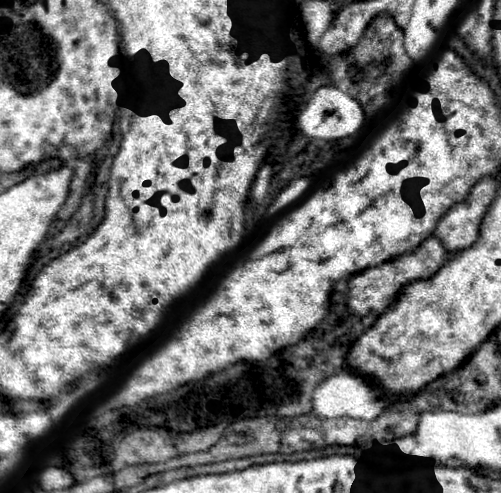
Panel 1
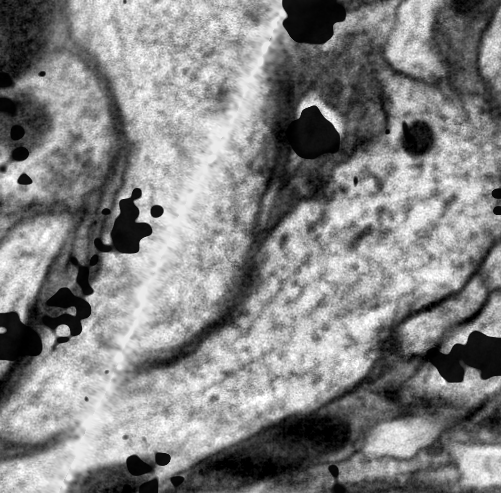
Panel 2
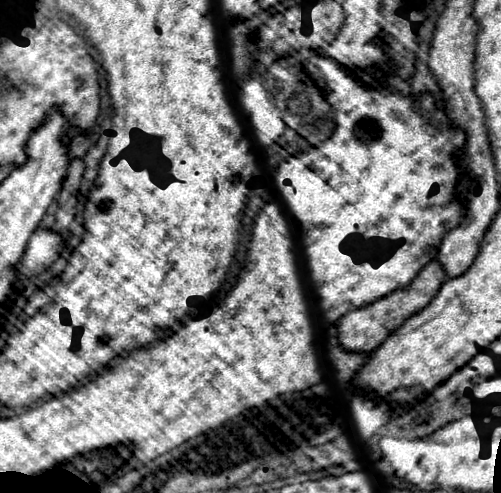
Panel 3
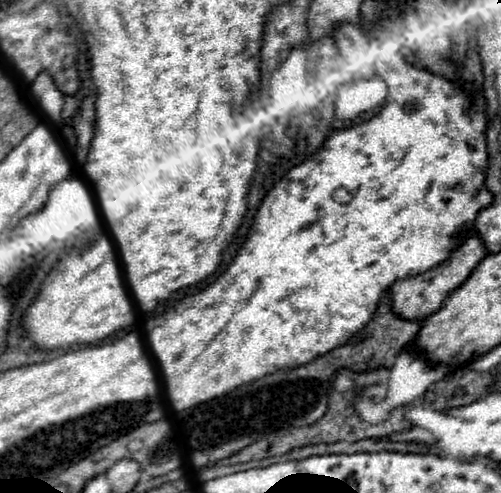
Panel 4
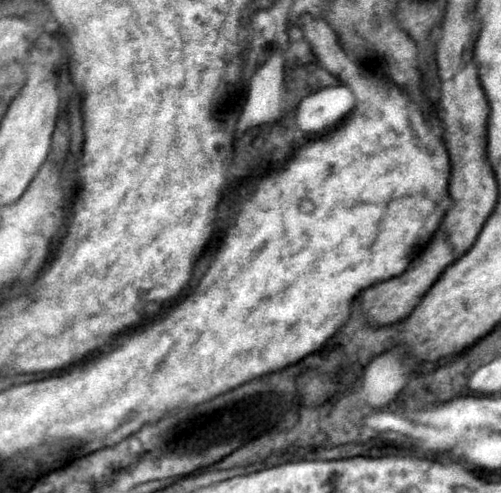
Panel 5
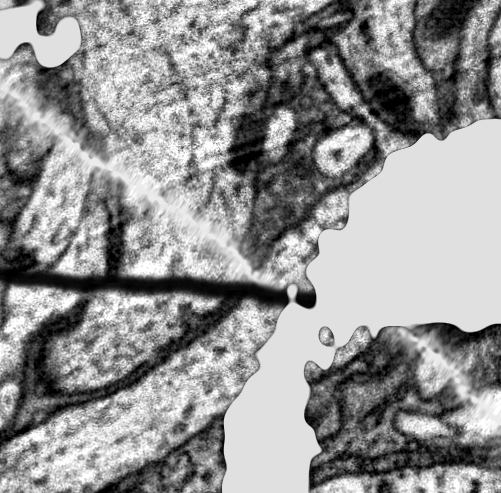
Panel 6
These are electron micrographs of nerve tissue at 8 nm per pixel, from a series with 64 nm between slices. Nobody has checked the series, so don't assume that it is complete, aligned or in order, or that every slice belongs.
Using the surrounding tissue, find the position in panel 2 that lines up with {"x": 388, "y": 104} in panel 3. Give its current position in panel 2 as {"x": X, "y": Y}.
{"x": 438, "y": 112}

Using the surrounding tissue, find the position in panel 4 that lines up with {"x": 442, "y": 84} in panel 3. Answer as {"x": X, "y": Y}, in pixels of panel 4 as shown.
{"x": 487, "y": 64}

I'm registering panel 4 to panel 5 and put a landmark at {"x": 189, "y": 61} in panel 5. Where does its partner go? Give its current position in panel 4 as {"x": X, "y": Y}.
{"x": 209, "y": 57}

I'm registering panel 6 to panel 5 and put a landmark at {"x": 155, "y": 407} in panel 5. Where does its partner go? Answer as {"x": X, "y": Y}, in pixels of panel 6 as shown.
{"x": 202, "y": 419}

